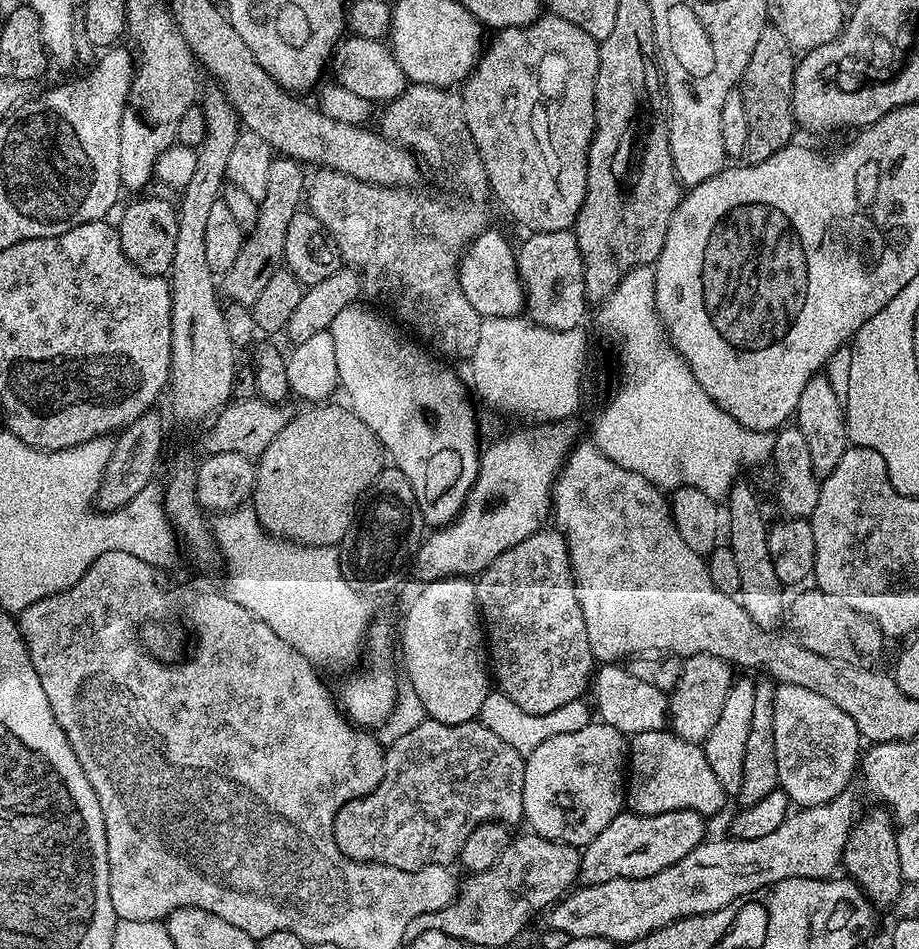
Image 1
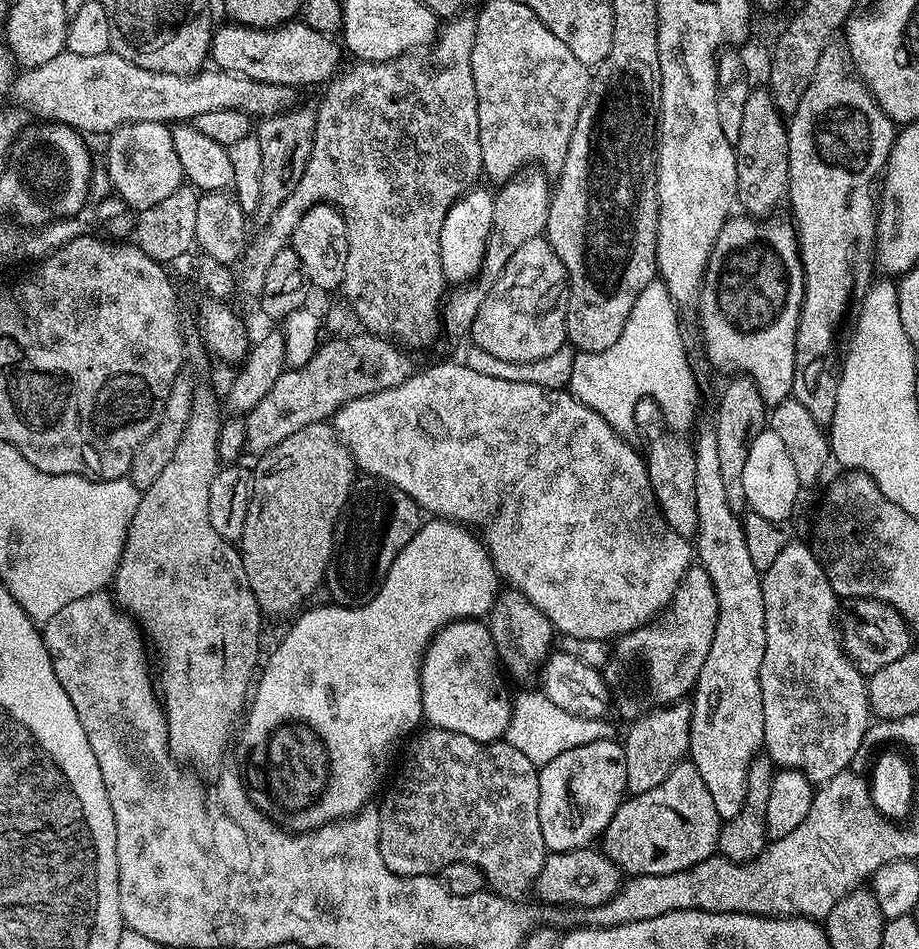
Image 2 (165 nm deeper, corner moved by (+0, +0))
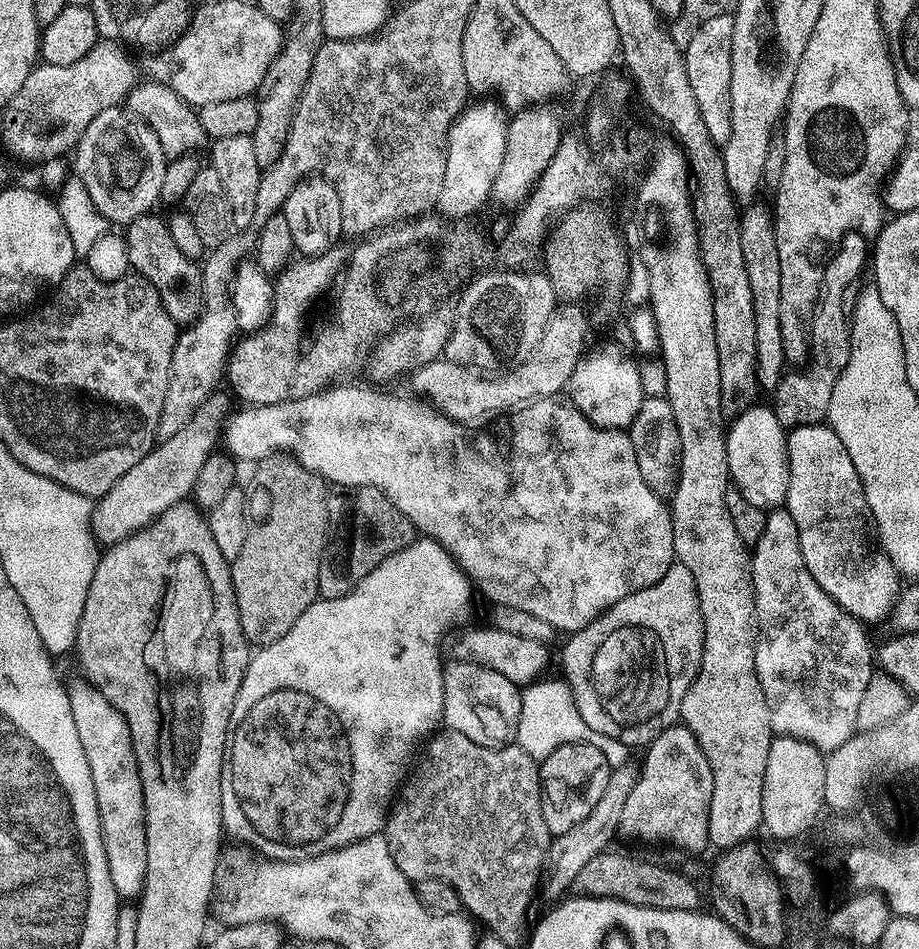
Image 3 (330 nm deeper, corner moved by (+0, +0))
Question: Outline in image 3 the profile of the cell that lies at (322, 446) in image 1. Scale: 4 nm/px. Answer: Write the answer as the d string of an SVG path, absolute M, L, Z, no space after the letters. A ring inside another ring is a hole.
M288 454L269 458L257 468L260 469L252 480L252 493L246 496L246 544L231 565L242 634L249 645L265 646L278 642L318 599L320 563L330 539L330 492L325 481Z

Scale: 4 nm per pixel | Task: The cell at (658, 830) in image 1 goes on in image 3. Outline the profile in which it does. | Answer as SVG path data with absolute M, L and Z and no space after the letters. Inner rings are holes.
M673 726L658 734L644 754L644 765L639 765L634 790L630 790L630 798L626 798L626 807L622 809L621 829L640 840L669 840L690 852L707 849L714 774L710 762L706 762L706 754L702 754L702 746L691 730Z

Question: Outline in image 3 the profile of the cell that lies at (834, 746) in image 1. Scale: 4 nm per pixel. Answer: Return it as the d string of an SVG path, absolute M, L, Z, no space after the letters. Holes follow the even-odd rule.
M775 507L767 513L765 529L751 549L750 559L758 629L756 673L762 694L766 694L766 706L770 706L770 726L775 735L805 740L825 754L832 753L858 731L858 706L874 675L874 644L872 648L864 633L865 625L842 610L842 606L814 582L814 574L806 570L798 542L798 526L794 526L787 507Z

